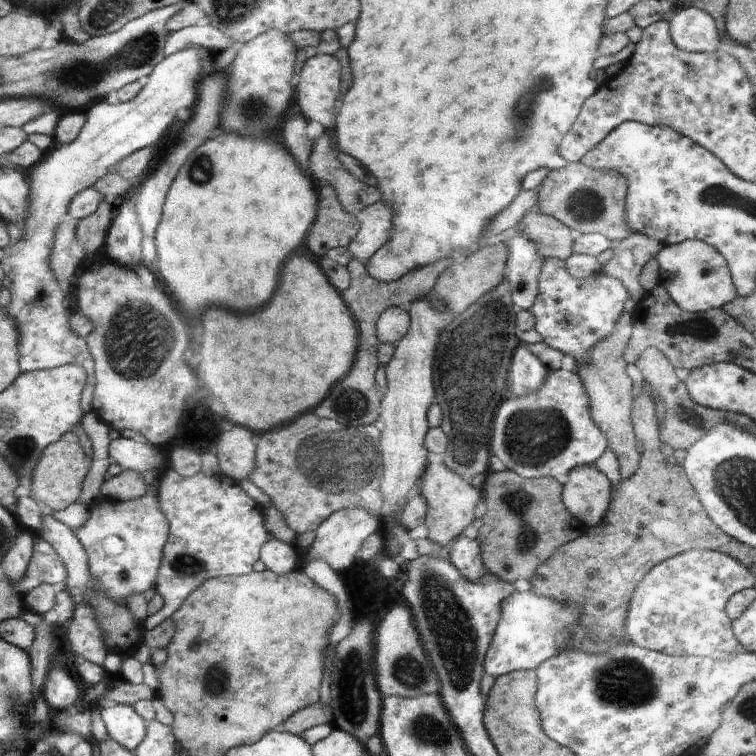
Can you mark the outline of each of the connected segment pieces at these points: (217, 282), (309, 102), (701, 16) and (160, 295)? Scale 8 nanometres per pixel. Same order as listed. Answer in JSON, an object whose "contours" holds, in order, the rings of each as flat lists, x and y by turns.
{"contours":[[[218,134,201,144,180,167,166,194,162,220,156,230,158,272,178,306,192,314,208,306,250,312,270,298,282,264,304,242,318,214,318,189,313,178,300,172,292,156,276,142]],[[316,54,312,58,309,58,304,63,300,73,300,84,294,88,297,93,297,100,299,102,300,110,302,114,308,118,308,120,316,120,320,122,322,126,330,126,330,118,326,116,326,112,330,112,336,104,336,98,338,98,338,84,340,84,340,66,338,62,332,58,332,56]],[[684,7,669,20,670,36,682,50,710,53,722,45,714,19,696,7]],[[110,261,94,272,80,272,78,278,79,310,94,325,92,332,85,337,95,370,91,410,114,430,144,434,152,446,170,444,178,432,184,398,196,388,196,376,182,360,182,352,188,344,188,326,176,314,170,298,162,290,146,288,126,266,114,266,114,262]]]}

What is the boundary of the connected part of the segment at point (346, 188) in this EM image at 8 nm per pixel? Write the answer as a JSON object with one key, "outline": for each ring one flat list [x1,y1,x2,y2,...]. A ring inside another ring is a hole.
{"outline":[[322,134,312,148,310,154,310,174,318,182,330,184,336,192,340,206,344,212,358,213,366,206,370,206,380,200,380,192,368,184,362,184,354,180,336,160,334,148,328,134]]}

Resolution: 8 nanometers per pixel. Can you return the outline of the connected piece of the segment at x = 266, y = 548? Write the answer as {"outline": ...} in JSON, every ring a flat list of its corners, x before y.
{"outline":[[270,536,260,548,260,560,276,574,286,574,297,566,299,551,290,544]]}

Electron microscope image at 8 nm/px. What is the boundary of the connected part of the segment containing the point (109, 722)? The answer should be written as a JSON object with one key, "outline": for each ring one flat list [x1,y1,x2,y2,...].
{"outline":[[110,705,104,707,100,714,106,725,106,732,114,738,114,742,134,752,146,736,147,726,133,705]]}

